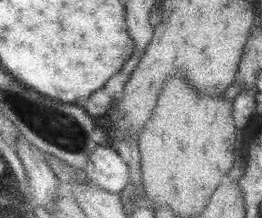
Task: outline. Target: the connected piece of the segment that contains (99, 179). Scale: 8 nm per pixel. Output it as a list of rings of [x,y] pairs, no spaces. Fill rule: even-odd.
[[[99,146],[95,150],[86,172],[93,183],[113,193],[123,192],[131,183],[129,159],[111,146]]]

